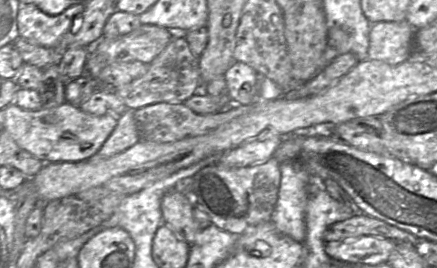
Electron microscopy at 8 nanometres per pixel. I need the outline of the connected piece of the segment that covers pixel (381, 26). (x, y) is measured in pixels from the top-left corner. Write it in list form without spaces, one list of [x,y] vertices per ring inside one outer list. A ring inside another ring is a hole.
[[[406,21],[378,22],[371,26],[367,59],[395,66],[413,53],[415,29]]]

